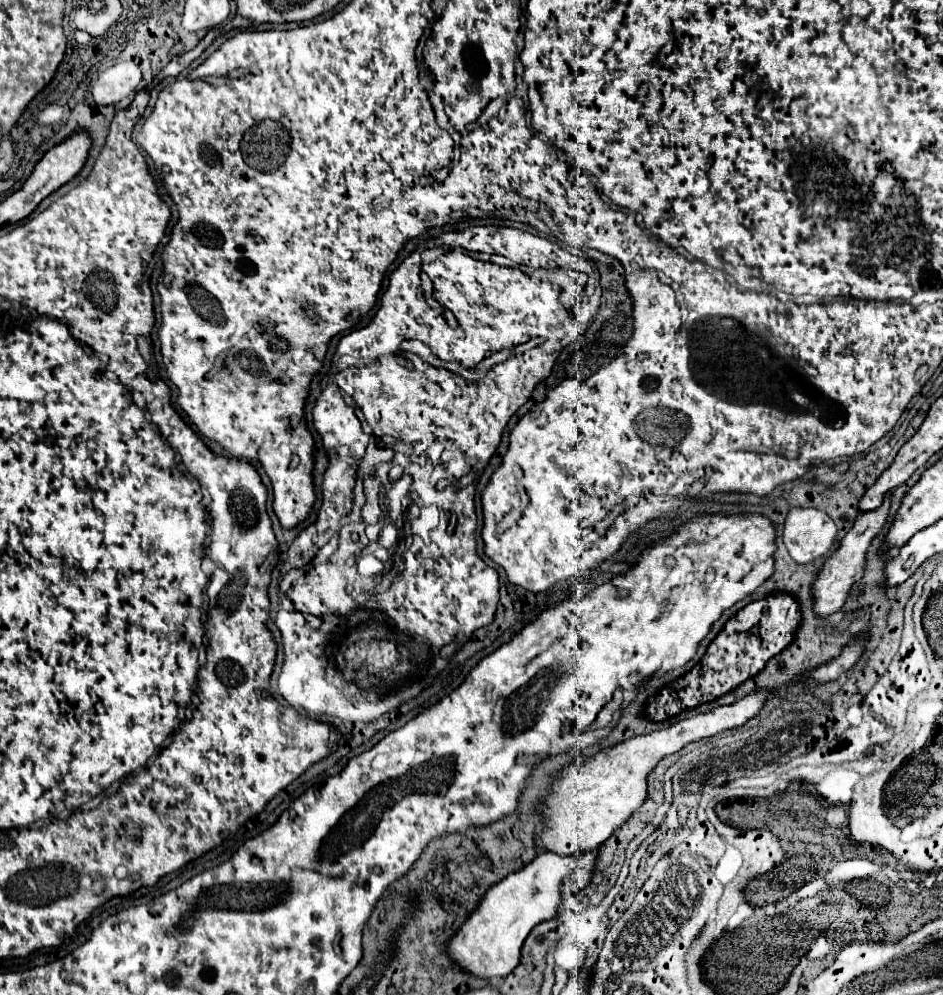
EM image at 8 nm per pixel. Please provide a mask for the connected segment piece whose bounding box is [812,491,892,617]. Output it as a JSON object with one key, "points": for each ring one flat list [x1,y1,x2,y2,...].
{"points":[[892,491,886,493,882,505,874,511,860,511,858,517,856,517,856,523,854,527,848,531,848,535,840,541,840,547,838,551,826,559,824,567,820,569,818,573,818,579,814,581,814,599,816,599,816,605,814,605,814,611,820,615,820,617,828,617,832,613,836,613,846,597,848,597,848,591,850,587,860,581,864,577,864,567,866,567,866,553,872,545,872,539,882,531,882,527,886,525,886,519,888,519,888,513,890,513,890,497,892,497]]}

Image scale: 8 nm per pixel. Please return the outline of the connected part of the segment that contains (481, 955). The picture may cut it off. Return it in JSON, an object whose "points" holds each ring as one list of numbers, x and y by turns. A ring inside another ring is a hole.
{"points":[[592,849,580,855,558,855,552,851,544,851,524,869,510,873,486,893,480,907,476,907,468,921,460,927,454,941,448,943,448,953,452,955,452,959,464,971,478,977,500,979,510,975,520,963,520,949,532,927,556,917,562,903,564,881,574,879,580,889,586,889,590,885,598,851,600,849]]}

